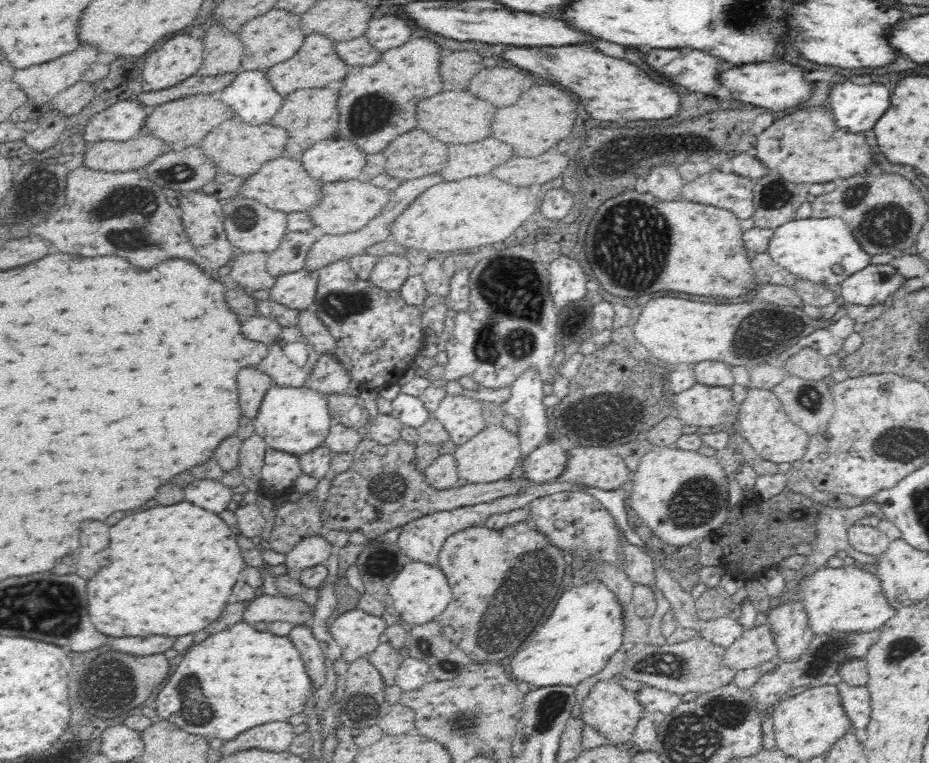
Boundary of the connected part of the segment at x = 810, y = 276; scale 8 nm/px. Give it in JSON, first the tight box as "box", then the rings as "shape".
{"box":[767,217,872,285],"shape":[[[838,217],[791,220],[775,228],[767,252],[799,279],[824,285],[841,284],[852,274],[858,274],[872,264],[872,255],[862,250],[860,243],[852,236],[848,223]]]}

